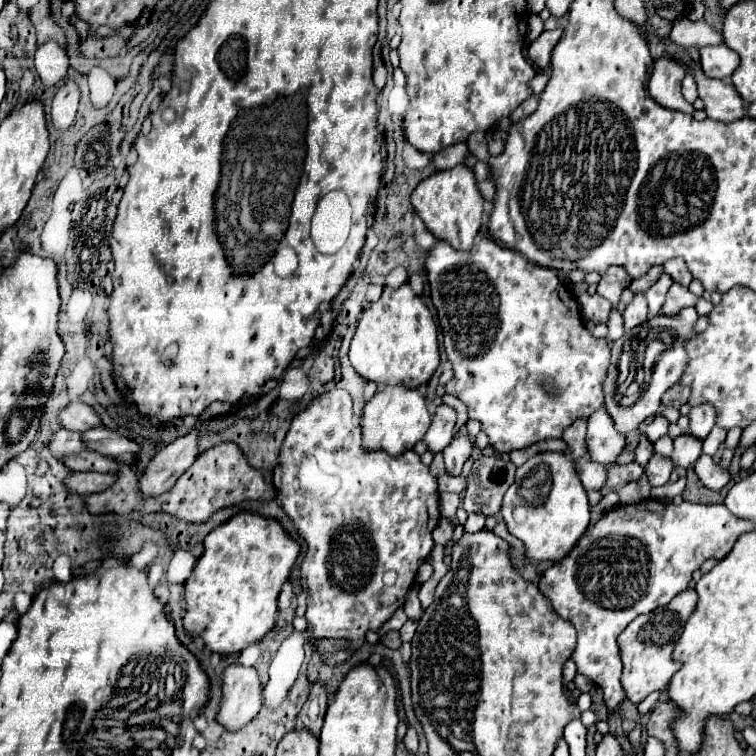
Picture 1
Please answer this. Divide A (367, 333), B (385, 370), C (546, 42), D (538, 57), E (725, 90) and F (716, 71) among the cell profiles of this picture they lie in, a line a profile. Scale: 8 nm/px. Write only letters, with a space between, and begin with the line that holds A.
A B
C D
E
F

